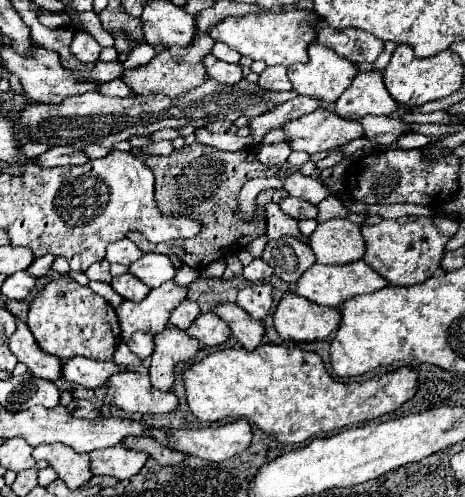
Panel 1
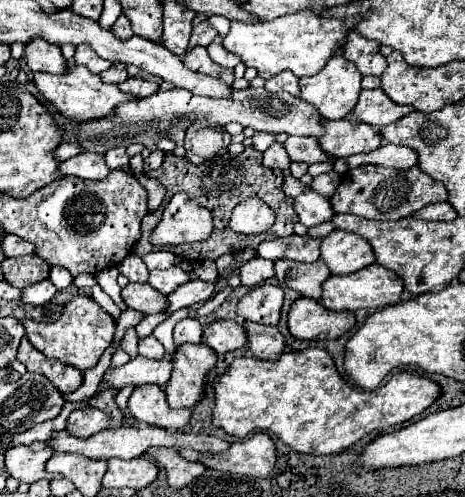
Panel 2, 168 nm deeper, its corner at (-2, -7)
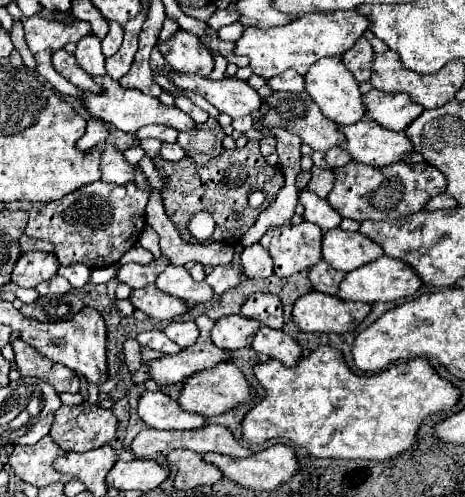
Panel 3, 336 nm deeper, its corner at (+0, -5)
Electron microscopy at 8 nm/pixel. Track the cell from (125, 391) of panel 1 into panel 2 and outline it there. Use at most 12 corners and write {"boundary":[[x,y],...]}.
{"boundary":[[138,386],[130,414],[166,430],[188,426],[192,410],[172,410],[158,386]]}

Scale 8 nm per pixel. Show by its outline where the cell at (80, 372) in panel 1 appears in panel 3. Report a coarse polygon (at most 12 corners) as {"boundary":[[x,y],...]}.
{"boundary":[[196,316],[198,342],[148,362],[154,384],[178,384],[230,360],[210,340],[214,322]]}

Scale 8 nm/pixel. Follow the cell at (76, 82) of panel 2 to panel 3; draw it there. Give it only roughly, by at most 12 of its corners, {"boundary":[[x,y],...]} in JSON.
{"boundary":[[108,76],[104,90],[82,92],[78,102],[92,118],[132,132],[146,124],[192,130],[196,122],[140,90]]}

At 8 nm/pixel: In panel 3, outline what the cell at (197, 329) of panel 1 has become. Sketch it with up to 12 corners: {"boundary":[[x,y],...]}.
{"boundary":[[222,316],[212,342],[222,350],[252,344],[260,322]]}

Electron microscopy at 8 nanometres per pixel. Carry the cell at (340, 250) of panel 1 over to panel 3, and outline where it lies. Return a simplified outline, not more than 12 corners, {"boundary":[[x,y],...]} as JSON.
{"boundary":[[328,230],[322,258],[352,272],[382,256],[360,232]]}

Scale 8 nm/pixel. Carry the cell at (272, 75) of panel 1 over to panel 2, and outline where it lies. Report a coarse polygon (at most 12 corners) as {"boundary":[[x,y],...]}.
{"boundary":[[290,70],[272,76],[268,92],[290,92],[300,96],[298,76]]}

